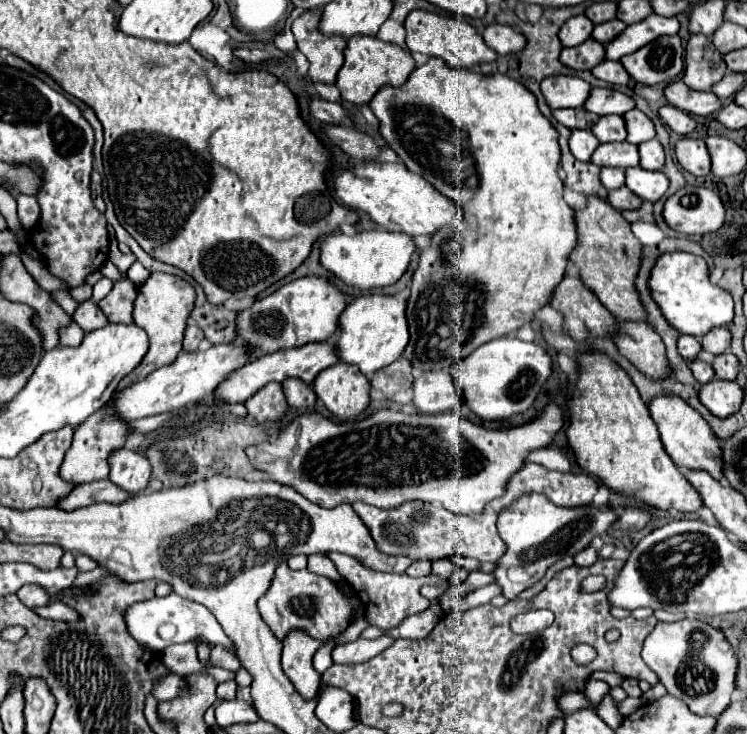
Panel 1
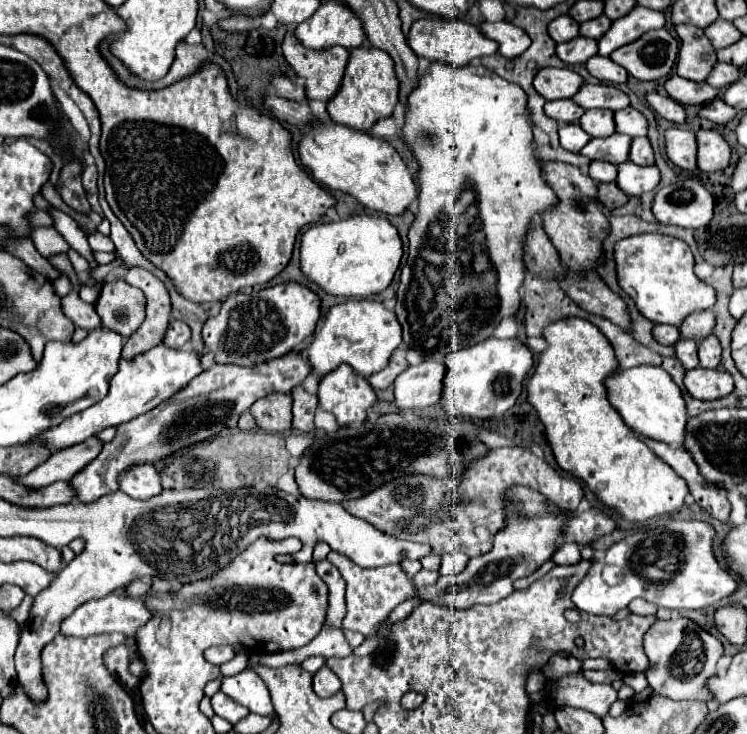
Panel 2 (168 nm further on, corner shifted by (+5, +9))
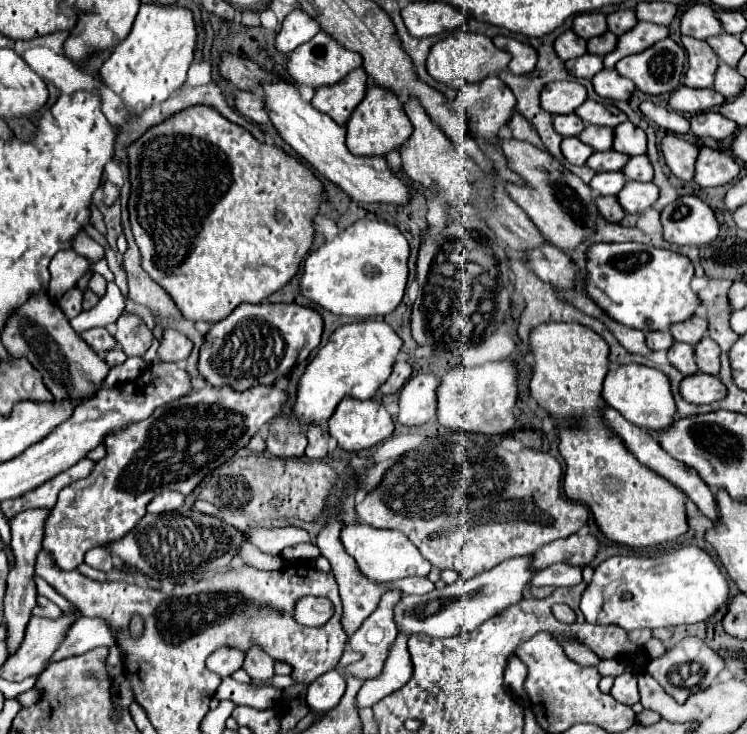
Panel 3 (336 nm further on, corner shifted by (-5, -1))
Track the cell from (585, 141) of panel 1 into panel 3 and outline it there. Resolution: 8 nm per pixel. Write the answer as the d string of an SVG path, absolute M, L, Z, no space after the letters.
M564 138L562 140L562 154L566 156L566 160L570 164L576 164L576 166L582 166L586 164L586 160L590 158L590 154L594 150L590 150L592 146L584 144L580 138Z

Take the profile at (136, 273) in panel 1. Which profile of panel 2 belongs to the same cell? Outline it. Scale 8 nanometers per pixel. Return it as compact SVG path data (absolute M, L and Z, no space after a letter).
M52 210L52 218L54 218L54 226L56 230L66 238L66 242L84 256L92 268L96 268L96 262L92 258L92 249L89 246L88 240L86 240L86 234L80 230L80 226L64 212L60 210Z

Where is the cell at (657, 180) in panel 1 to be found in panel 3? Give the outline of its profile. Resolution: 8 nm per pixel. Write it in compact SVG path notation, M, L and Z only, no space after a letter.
M628 180L618 194L618 202L628 214L636 214L652 206L658 200L658 196L660 196L660 188L654 186L654 182Z

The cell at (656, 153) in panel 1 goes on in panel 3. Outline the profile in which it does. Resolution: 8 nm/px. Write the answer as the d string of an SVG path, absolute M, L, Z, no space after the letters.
M646 154L642 156L632 156L630 162L626 164L626 170L622 170L630 180L640 180L640 182L652 182L654 178L654 168L650 164L650 158Z

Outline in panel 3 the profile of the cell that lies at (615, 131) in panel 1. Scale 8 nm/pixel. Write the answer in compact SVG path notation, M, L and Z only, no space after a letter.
M586 126L580 134L580 140L590 144L594 150L612 150L614 128L610 128L610 126Z

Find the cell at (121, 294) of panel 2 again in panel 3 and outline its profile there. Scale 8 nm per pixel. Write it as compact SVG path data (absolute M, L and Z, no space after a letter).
M124 312L118 318L118 330L114 334L116 342L122 346L126 356L144 356L144 352L152 344L152 330L144 324L144 320L138 314Z

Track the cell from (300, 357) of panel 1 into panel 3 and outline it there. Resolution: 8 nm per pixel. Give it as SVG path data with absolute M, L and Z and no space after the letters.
M228 384L220 388L206 386L182 396L178 402L170 402L170 406L160 406L138 426L110 434L104 442L108 454L96 462L90 476L72 482L60 492L46 520L42 548L50 550L58 568L74 570L84 562L84 554L90 548L106 546L134 528L138 518L146 514L146 502L160 488L170 488L184 496L192 494L204 476L244 448L258 428L280 414L286 402L288 392L276 386L260 384L244 392L232 390Z

